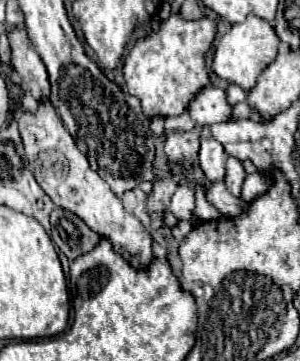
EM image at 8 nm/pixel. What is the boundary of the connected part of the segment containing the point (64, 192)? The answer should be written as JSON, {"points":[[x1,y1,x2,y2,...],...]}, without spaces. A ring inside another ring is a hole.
{"points":[[39,100,37,112,25,112,21,116,19,132,23,134,25,154,39,186,57,206,75,212,91,230,109,238,117,254,127,258,133,266,147,266,155,258,149,232,133,214,125,212,121,200,111,192,109,184,89,168,87,158,77,150,71,134,49,100]]}

